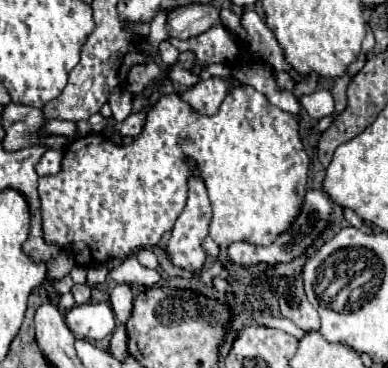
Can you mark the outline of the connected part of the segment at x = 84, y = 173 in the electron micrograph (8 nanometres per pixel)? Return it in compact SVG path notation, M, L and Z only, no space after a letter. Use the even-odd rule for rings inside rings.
M247 85L233 87L227 93L227 97L223 99L219 111L213 117L199 115L197 111L193 111L189 107L189 103L181 99L179 93L167 93L167 95L161 95L149 107L147 117L145 117L145 123L143 123L143 131L141 131L139 137L133 139L131 145L115 145L111 139L107 139L101 133L87 135L87 137L79 137L79 139L75 139L75 141L71 141L67 145L61 173L57 173L53 177L41 177L39 179L43 237L45 237L45 243L47 245L55 245L59 249L71 251L73 257L75 257L75 263L81 265L81 267L91 267L95 263L107 263L111 259L127 259L137 249L155 247L161 241L161 237L173 229L173 225L175 225L177 217L181 215L181 211L185 207L185 201L187 201L187 183L189 183L191 177L199 177L199 179L203 179L203 183L205 183L205 187L209 191L209 201L213 205L211 239L221 249L227 249L235 241L245 241L245 243L253 243L253 245L271 245L275 241L275 237L289 227L289 223L293 221L293 217L297 215L297 209L301 207L301 197L305 195L305 187L307 187L307 171L309 171L309 155L305 153L305 147L301 143L301 135L299 135L299 129L297 129L297 121L289 113L285 113L279 107L271 105L267 101L267 97L261 95L261 93L257 93L253 87L247 87Z

